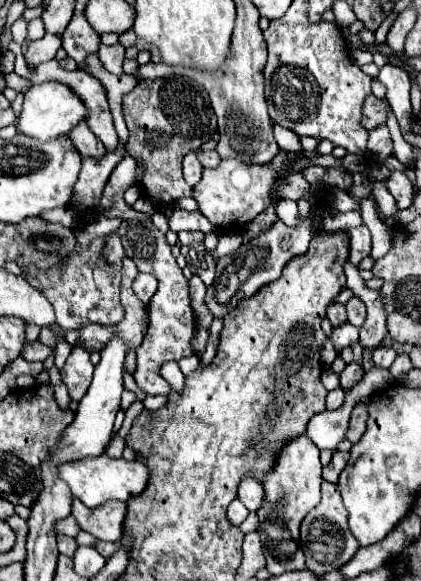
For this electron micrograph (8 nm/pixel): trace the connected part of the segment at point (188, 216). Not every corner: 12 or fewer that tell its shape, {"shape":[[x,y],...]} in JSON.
{"shape":[[174,209],[168,225],[172,231],[202,231],[216,227],[202,215]]}

